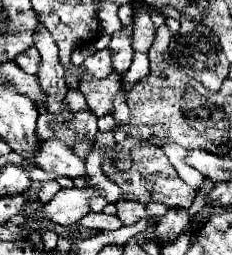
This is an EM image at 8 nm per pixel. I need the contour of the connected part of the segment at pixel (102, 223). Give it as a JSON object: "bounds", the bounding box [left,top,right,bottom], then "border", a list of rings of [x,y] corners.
{"bounds":[79,212,123,230],"border":[[[90,212],[79,222],[80,225],[88,229],[118,230],[123,224],[116,215],[106,215],[103,212]]]}

